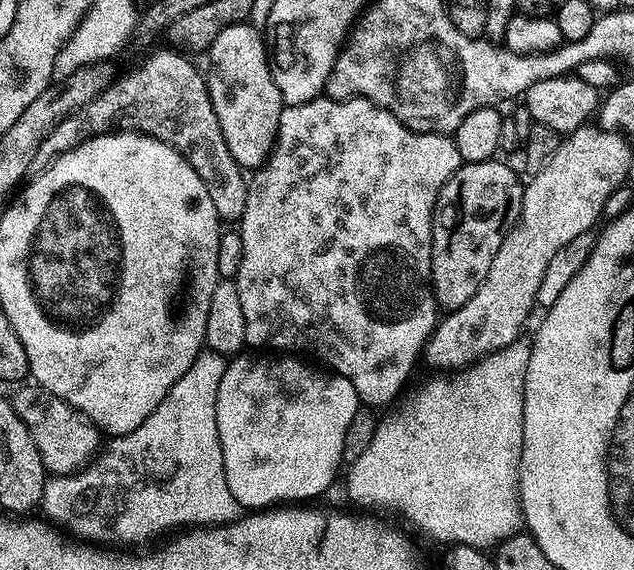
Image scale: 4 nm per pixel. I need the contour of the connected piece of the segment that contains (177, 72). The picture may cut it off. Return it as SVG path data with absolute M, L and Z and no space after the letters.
M154 49L134 70L126 72L122 78L117 78L113 83L106 85L100 94L96 94L90 102L83 104L74 114L68 114L39 144L39 152L35 152L35 160L31 160L33 174L42 174L61 154L71 152L79 144L87 140L97 138L100 134L112 134L114 132L136 132L146 134L179 152L199 172L199 180L207 184L207 193L211 196L211 204L215 204L215 212L226 223L236 223L243 216L247 208L247 192L249 184L246 171L231 156L227 148L227 140L223 140L223 128L219 128L219 116L215 116L215 108L211 104L207 78L201 74L181 54L173 50Z

